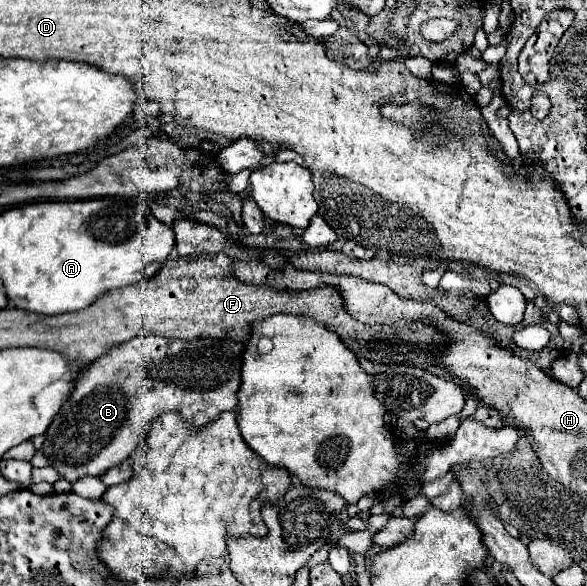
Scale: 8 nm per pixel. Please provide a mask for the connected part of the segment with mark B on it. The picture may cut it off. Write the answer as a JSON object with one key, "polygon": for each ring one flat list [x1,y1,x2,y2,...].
{"polygon":[[133,337,127,343,119,343,115,347,111,347,105,355,101,355,99,359,95,359,79,377,75,389,73,389,73,397,67,399,67,403,63,403,63,407,59,409,59,413,55,415,53,423,49,425,47,433,45,433,45,443,43,443,43,455,49,459,49,465,57,469,57,473,61,475,61,479,67,479,71,483,75,483,75,479,81,479,83,475,95,475,101,477,107,469,115,467,117,463,121,463,123,459,131,457,131,453,137,449,137,445,145,439,151,423,163,413,163,411,177,411,181,413,181,419,187,421,193,427,205,427,207,423,213,423,223,411,233,411,237,407,237,389,239,389,239,381,241,381,241,355,243,355,243,343,237,341,229,341,229,339,195,339,195,341,183,341,183,339,167,339,167,337]]}

